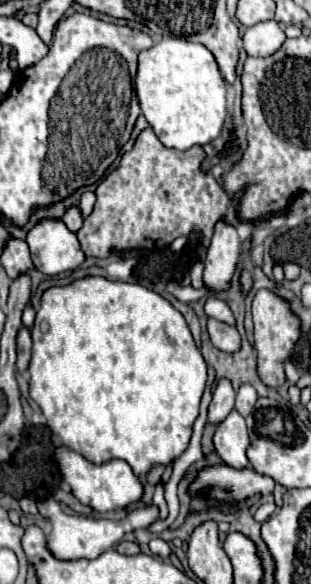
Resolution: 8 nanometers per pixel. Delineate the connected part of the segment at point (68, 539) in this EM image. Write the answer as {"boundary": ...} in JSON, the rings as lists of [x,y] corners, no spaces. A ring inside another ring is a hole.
{"boundary":[[[47,498],[37,502],[39,514],[47,516],[53,522],[53,528],[49,532],[49,548],[55,556],[61,560],[77,560],[77,558],[95,558],[99,552],[113,548],[121,538],[123,538],[123,526],[121,522],[111,522],[111,520],[99,520],[99,518],[87,518],[87,516],[67,516],[61,512],[61,506],[57,500]],[[79,526],[79,536],[75,536]]]}

